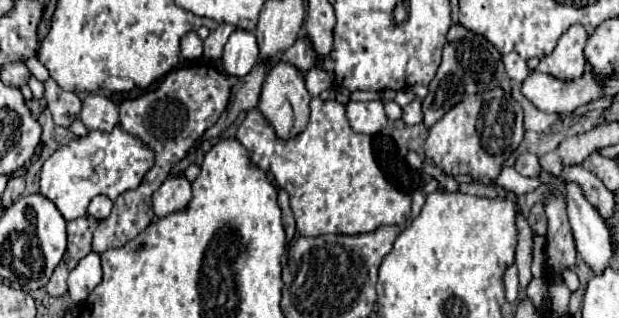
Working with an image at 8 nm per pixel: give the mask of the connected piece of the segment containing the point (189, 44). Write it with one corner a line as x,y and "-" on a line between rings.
186,33
182,37
182,43
180,43
180,53
184,59
200,59
202,57
202,49
204,49
204,43
202,39
196,35
196,33

